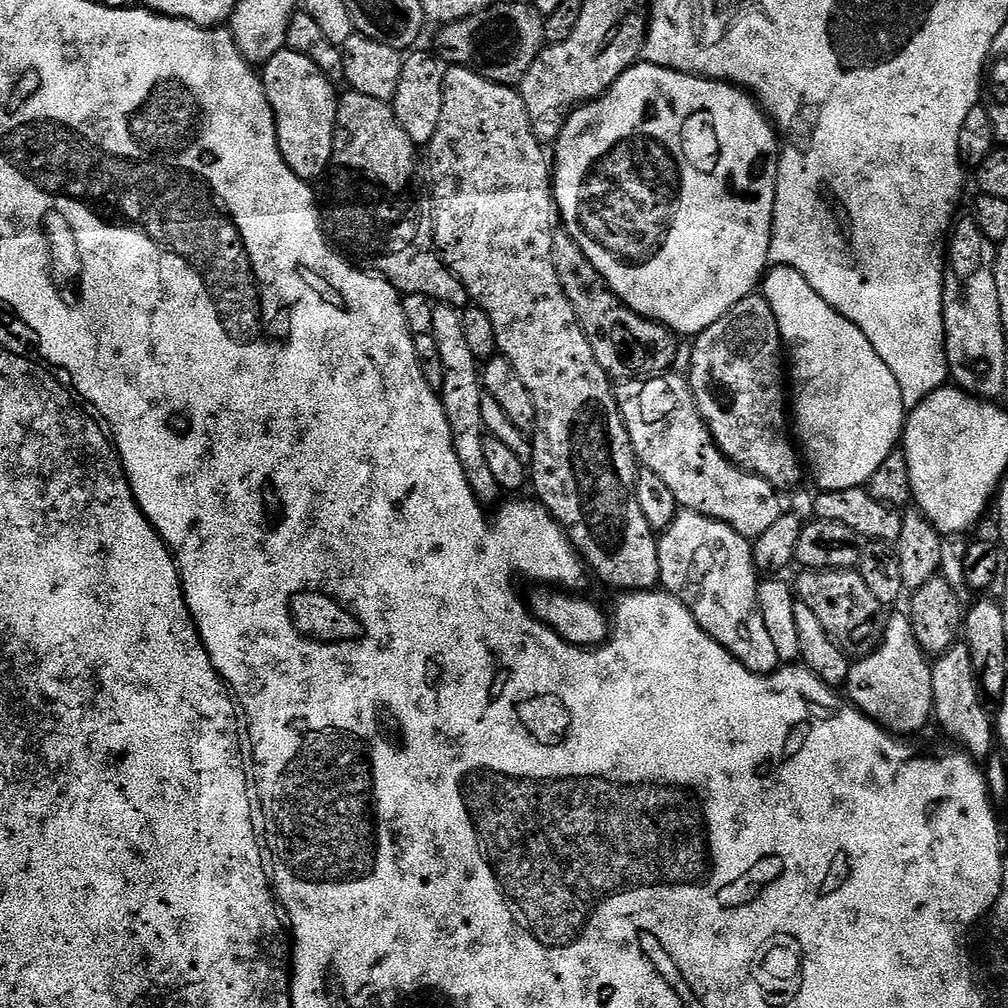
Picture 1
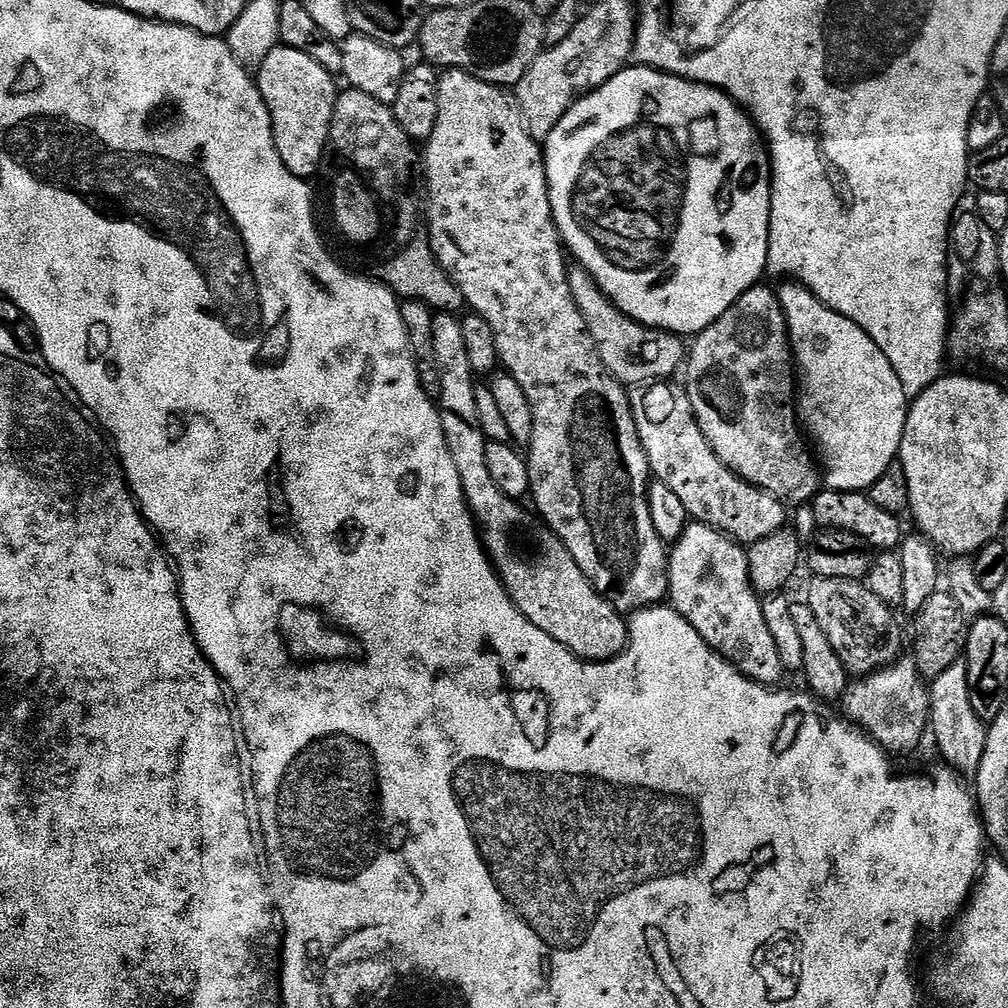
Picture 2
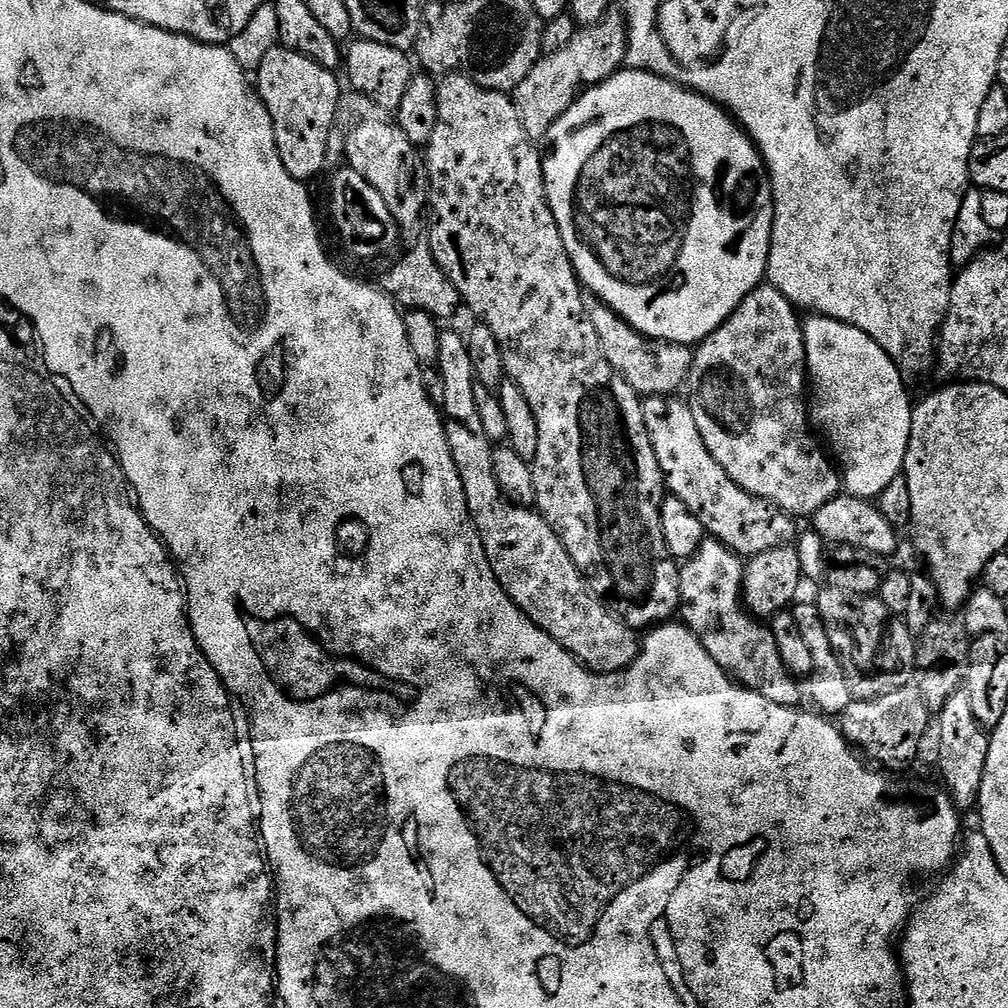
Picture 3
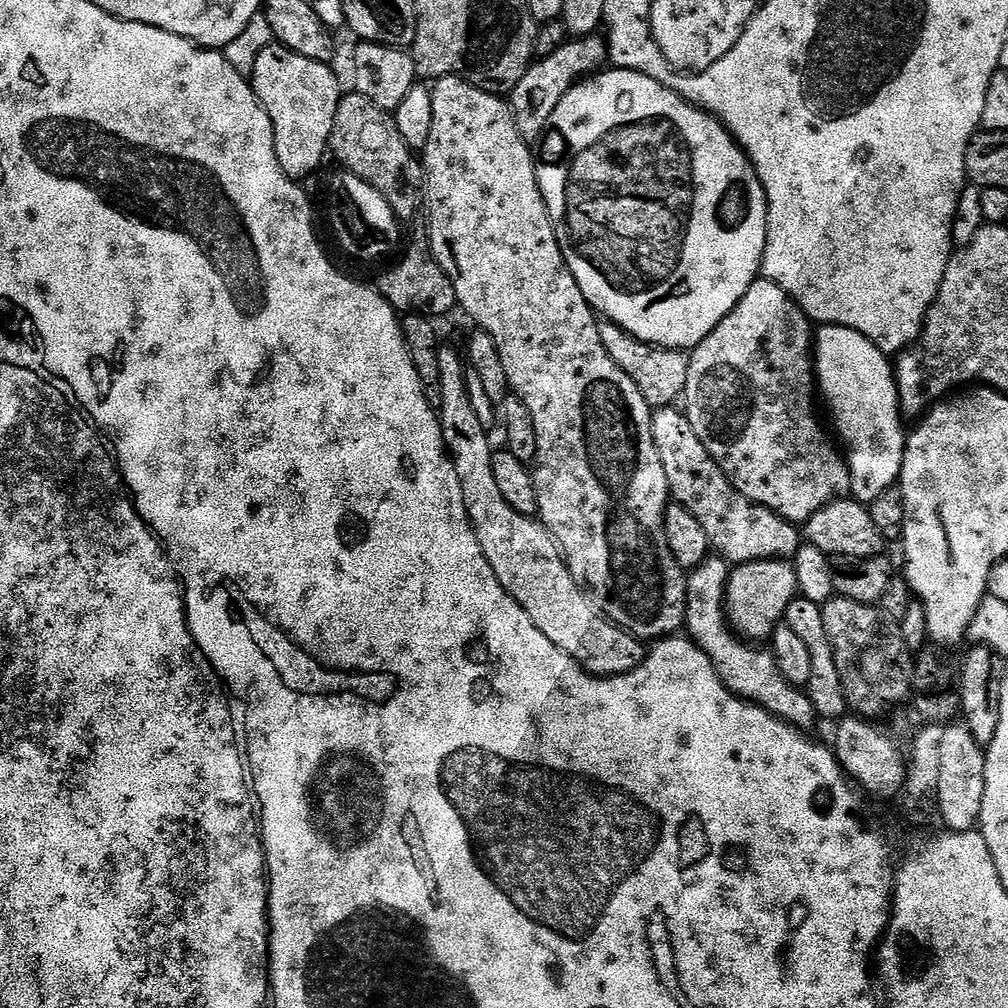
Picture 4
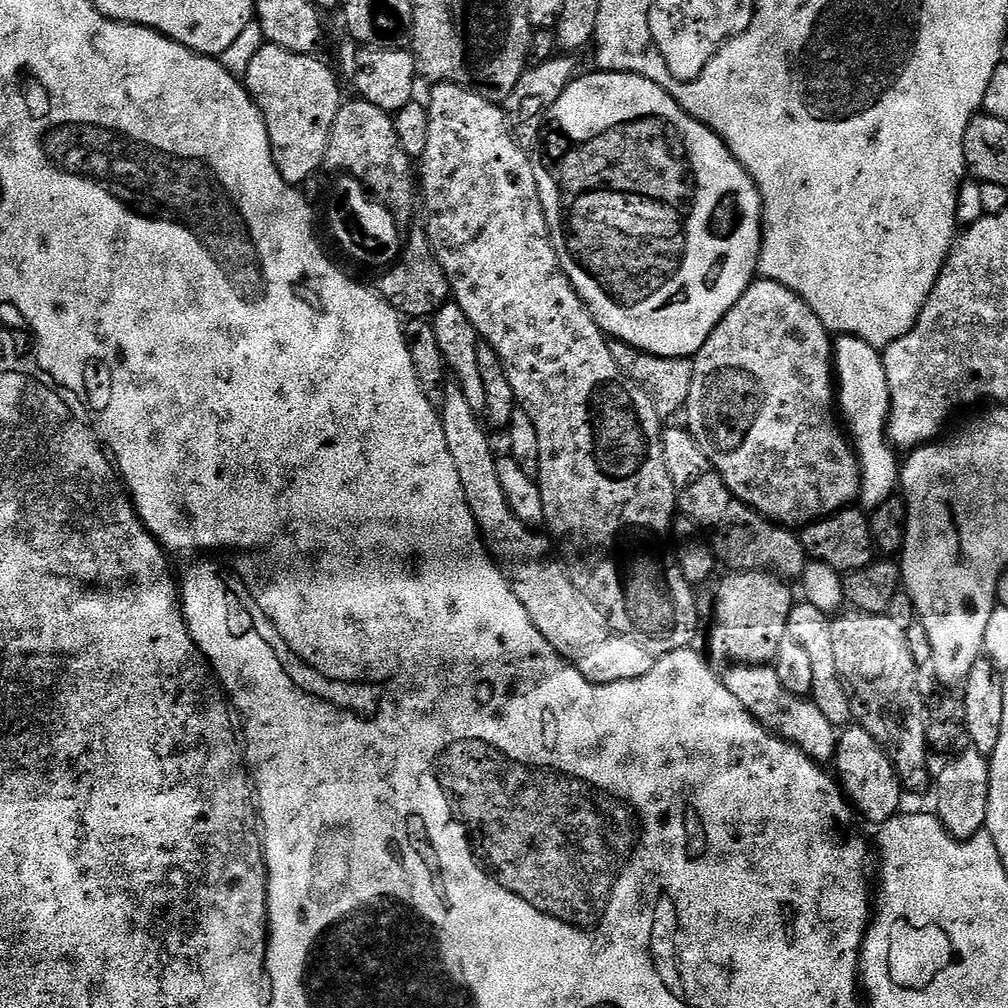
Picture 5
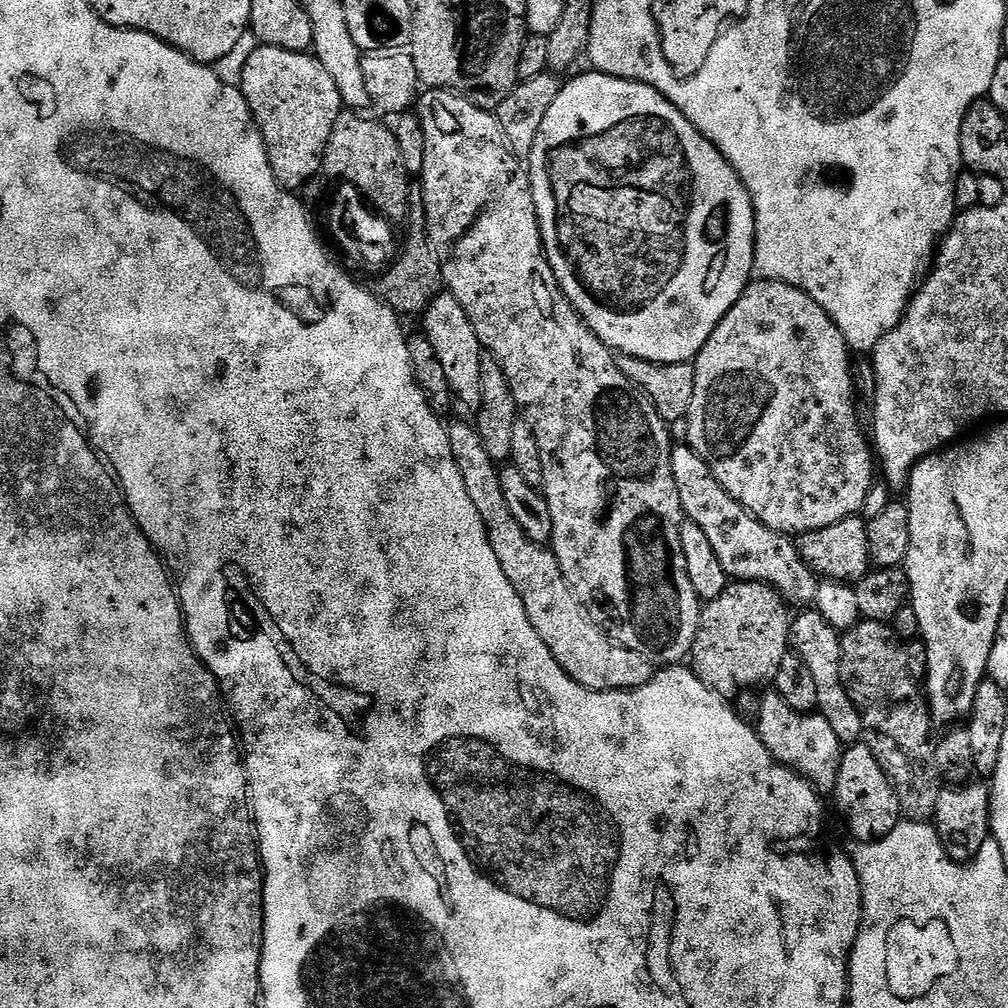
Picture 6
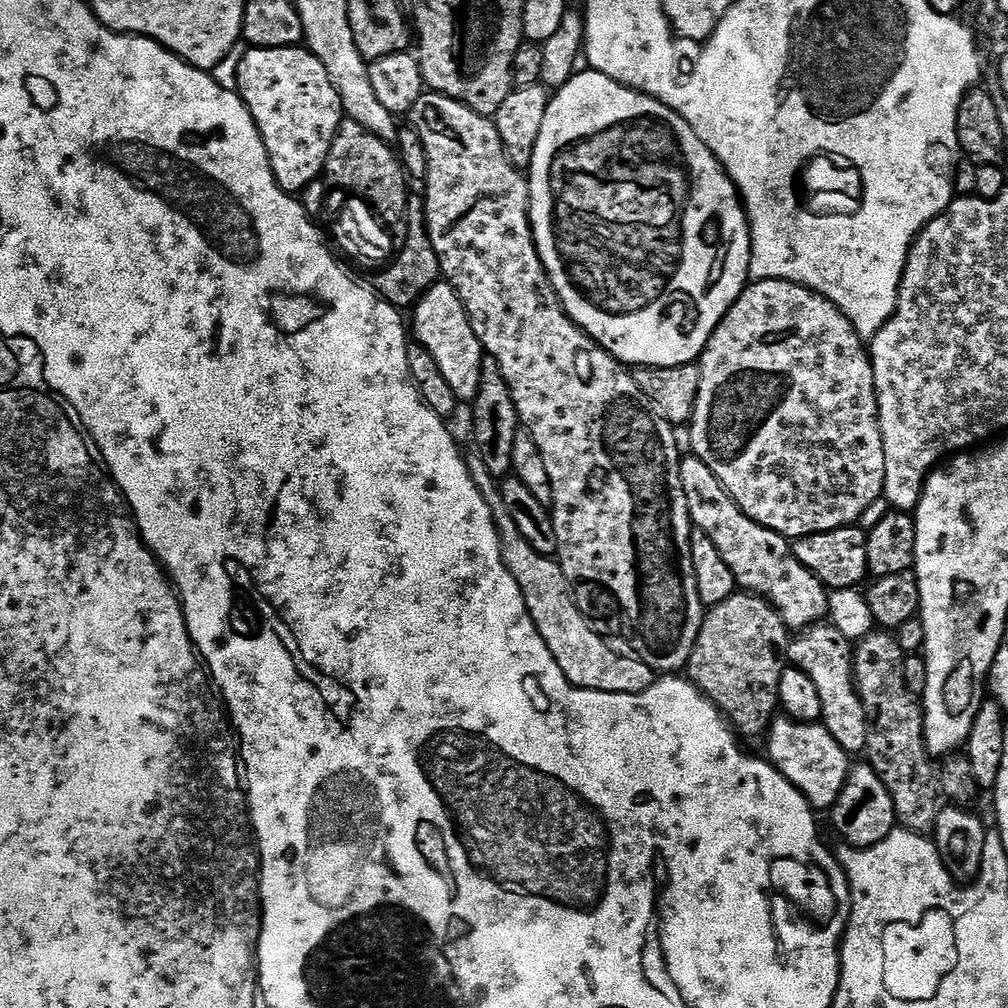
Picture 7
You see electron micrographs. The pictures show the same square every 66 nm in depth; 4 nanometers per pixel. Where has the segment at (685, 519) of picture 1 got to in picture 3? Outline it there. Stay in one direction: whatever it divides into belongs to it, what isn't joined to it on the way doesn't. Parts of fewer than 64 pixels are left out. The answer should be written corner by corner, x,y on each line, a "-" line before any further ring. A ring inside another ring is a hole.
706,538
701,546
692,556
692,559
685,560
679,565
680,570
680,606
678,609
679,619
682,621
685,628
689,628
694,635
698,638
698,642
702,642
702,646
706,650
706,654
710,654
710,658
714,658
714,662
718,662
718,666
722,666
722,670
726,675
732,677
736,683
741,684
742,687
748,688
752,692
762,694
762,698
766,698
770,702
775,704
782,704
784,706
790,706
791,708
797,707
801,703
800,692
802,696
802,688
798,685
797,677
790,674
790,670
786,670
786,665
782,663
782,657
778,654
778,642
774,642
774,634
771,627
767,623
761,622
757,617
753,616
747,608
744,607
744,601
742,599
742,593
744,591
744,566
745,561
736,553
731,552
729,548
722,542

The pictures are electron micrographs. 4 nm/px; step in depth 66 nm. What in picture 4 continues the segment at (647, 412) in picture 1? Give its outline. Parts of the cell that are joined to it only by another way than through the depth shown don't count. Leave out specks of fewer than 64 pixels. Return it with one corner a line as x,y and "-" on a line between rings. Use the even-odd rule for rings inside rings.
679,407
658,408
652,414
654,442
666,466
668,491
671,499
680,504
706,530
712,552
727,560
729,565
752,564
755,560
791,561
802,545
802,532
797,525
782,519
766,506
752,504
726,478
726,474
702,446
694,426

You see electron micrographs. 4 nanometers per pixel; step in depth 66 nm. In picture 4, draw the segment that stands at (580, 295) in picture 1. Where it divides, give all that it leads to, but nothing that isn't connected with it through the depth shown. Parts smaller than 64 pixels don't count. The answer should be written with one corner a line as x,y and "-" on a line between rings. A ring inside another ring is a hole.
611,322
600,325
602,346
606,346
606,354
614,358
618,370
638,386
642,398
653,410
658,408
671,408
683,397
686,390
686,377
690,375
691,355
678,348
659,348
656,344
647,344
634,338
626,330
616,327

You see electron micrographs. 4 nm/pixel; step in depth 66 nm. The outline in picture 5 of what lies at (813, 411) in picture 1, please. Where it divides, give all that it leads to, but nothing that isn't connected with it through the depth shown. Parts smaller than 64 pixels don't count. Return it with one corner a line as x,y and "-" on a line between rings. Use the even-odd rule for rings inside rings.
836,336
834,383
838,393
838,412
860,462
858,504
865,513
870,514
875,508
882,506
882,502
897,495
902,471
901,461
896,461
897,449
888,438
890,386
886,382
886,366
881,349
862,342
862,338

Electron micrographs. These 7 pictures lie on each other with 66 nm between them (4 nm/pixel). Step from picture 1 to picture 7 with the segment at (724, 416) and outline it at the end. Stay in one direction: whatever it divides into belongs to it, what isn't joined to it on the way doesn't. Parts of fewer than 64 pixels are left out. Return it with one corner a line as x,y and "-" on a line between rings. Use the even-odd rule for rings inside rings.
760,278
749,283
743,294
736,299
734,306
722,318
722,322
708,339
698,361
702,382
698,386
698,402
694,406
694,414
690,421
692,428
691,451
718,478
728,497
744,511
750,519
758,522
758,526
766,526
766,530
774,530
779,536
788,537
794,542
803,536
829,532
855,525
859,521
862,510
870,506
870,502
881,499
886,482
886,452
882,450
882,432
878,422
878,402
874,386
874,370
869,349
865,341
850,326
850,318
834,306
824,296
812,292
801,284
791,284
785,280

